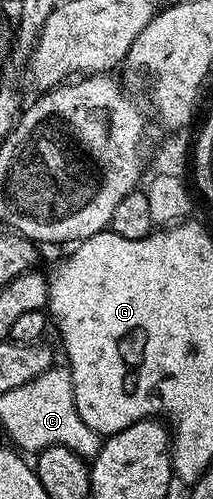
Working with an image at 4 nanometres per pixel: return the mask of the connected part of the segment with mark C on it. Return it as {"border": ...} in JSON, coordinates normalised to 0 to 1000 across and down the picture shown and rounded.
{"border":[[[263,729],[197,749],[85,774],[94,782],[94,838],[150,838],[150,886],[169,886],[169,910],[216,896],[291,894],[329,898],[399,922],[446,918],[469,902],[474,872],[380,836],[347,810],[333,749],[310,733]]]}

